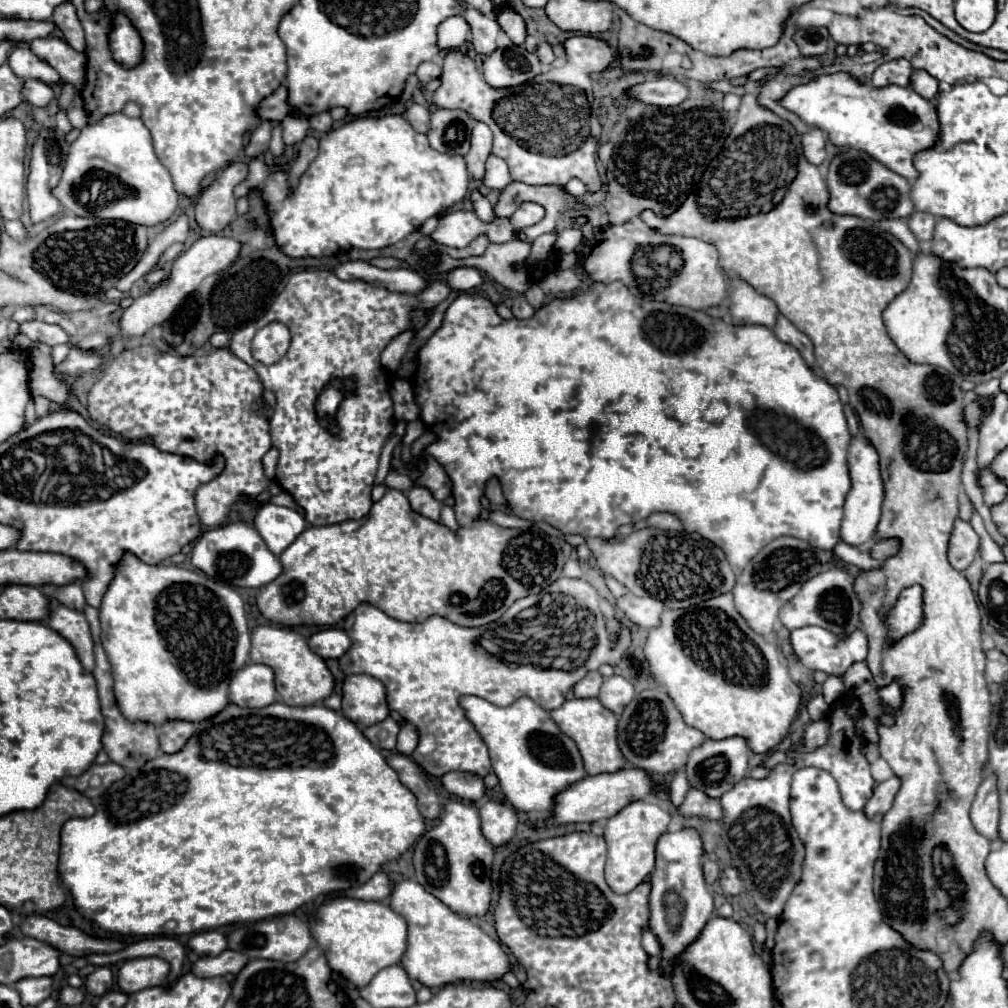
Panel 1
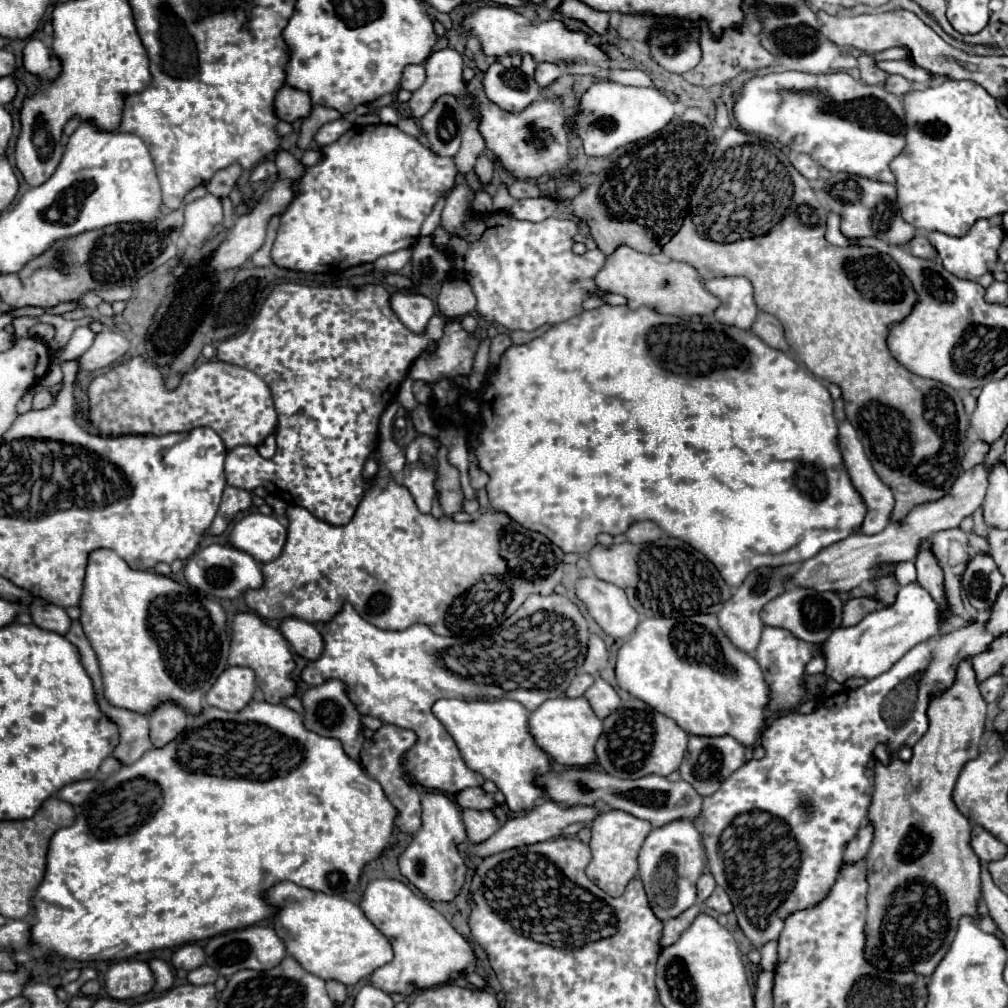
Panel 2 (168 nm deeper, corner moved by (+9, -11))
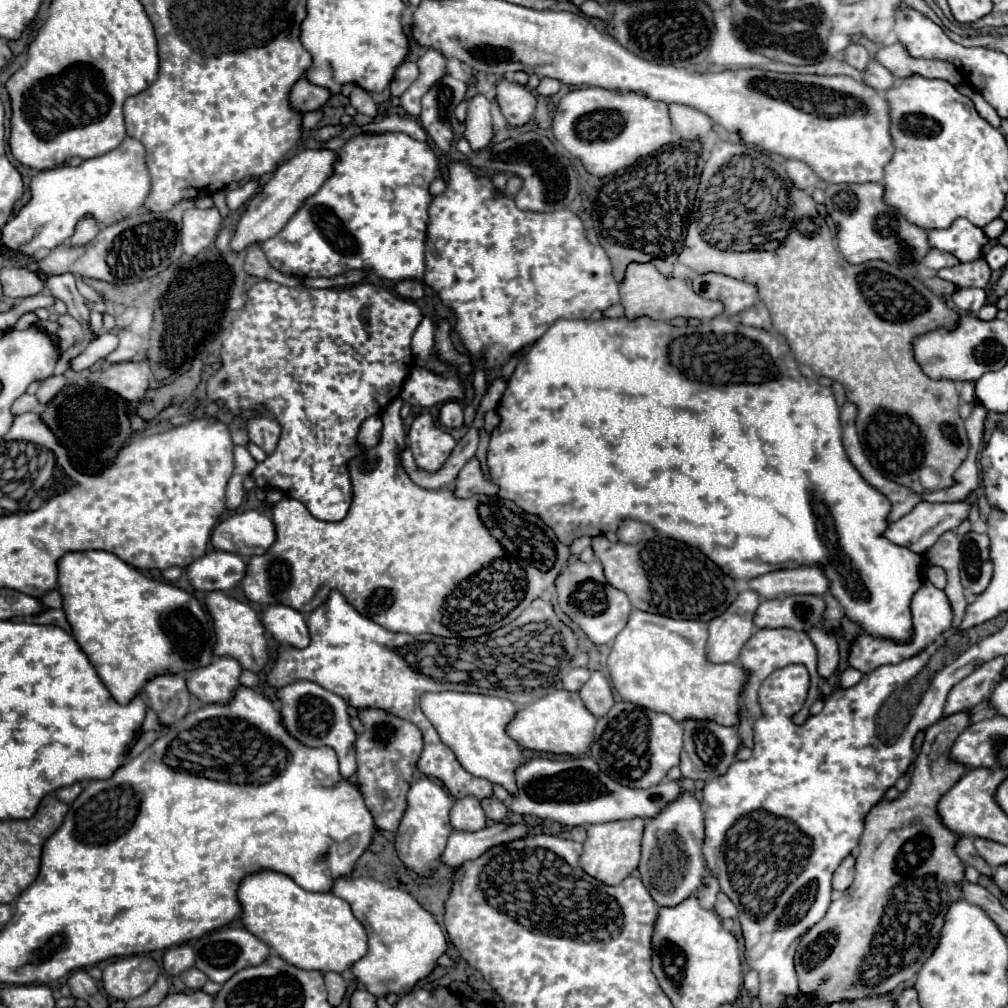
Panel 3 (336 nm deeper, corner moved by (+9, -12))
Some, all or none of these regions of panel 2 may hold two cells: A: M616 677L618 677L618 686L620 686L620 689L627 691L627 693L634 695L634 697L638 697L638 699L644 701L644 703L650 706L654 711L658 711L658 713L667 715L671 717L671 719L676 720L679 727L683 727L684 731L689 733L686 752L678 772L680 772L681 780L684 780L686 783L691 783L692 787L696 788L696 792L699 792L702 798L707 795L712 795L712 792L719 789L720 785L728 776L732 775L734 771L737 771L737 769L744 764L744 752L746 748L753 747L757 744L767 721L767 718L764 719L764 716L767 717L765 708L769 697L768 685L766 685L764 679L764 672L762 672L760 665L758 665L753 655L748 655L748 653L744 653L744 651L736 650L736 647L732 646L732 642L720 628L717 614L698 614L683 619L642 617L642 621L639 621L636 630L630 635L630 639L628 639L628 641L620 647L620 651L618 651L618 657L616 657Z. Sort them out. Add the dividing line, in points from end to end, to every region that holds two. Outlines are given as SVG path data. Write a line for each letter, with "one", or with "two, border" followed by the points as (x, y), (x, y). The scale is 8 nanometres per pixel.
A: two, border (689, 735), (730, 734), (745, 748)

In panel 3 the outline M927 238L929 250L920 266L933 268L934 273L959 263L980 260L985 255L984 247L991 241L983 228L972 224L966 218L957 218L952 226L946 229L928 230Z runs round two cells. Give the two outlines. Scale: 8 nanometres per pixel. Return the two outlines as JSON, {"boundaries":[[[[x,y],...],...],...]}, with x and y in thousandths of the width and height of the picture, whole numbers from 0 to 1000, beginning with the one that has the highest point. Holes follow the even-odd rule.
{"boundaries":[[[[949,216],[944,224],[938,227],[921,228],[920,236],[922,245],[941,250],[953,262],[976,255],[975,247],[983,239],[975,226],[964,222],[958,216]]],[[[922,245],[920,253],[917,253],[917,257],[914,259],[913,264],[921,264],[926,266],[925,270],[929,270],[933,267],[945,265],[951,262],[948,255],[943,254],[941,250],[936,250],[931,246]]]]}

